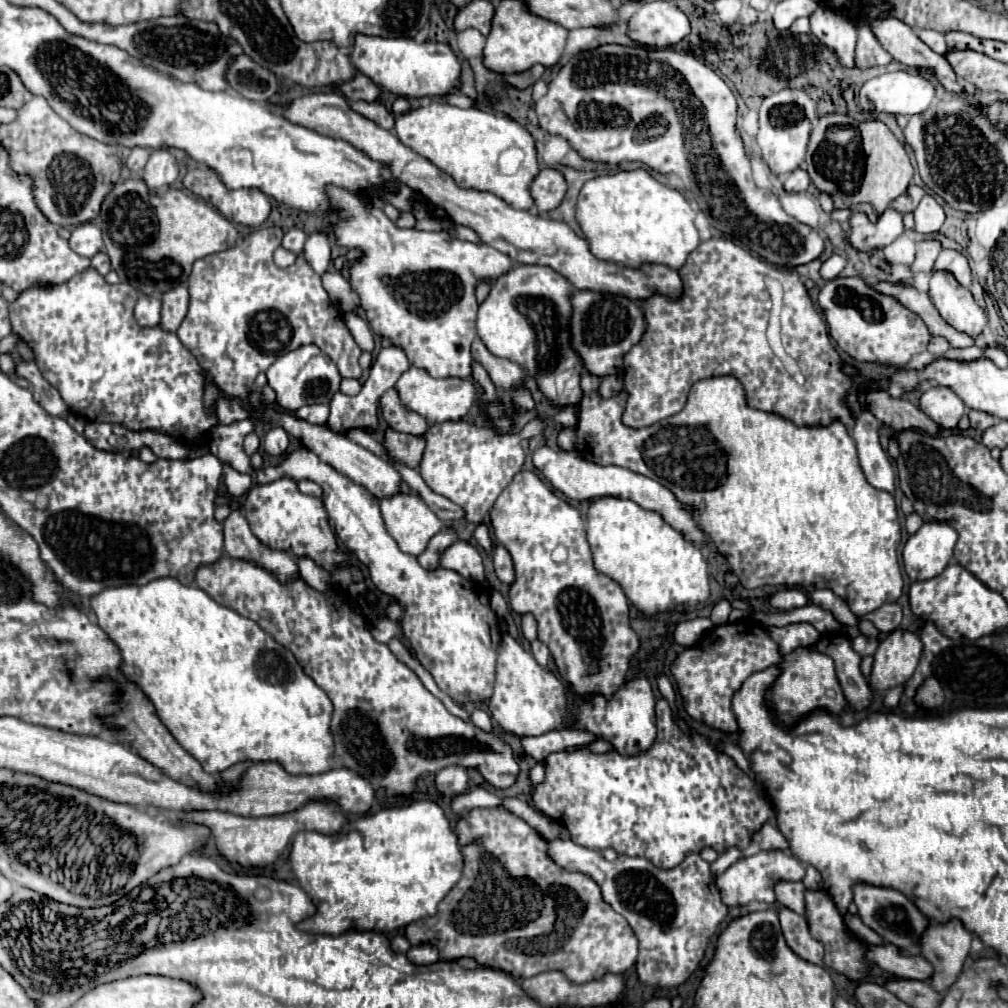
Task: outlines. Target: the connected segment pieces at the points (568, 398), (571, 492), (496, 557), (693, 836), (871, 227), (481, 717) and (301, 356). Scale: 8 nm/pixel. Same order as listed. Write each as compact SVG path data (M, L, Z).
M515 264L509 272L501 274L497 282L491 286L489 296L477 310L477 336L487 346L487 350L499 358L513 360L521 364L529 376L533 376L541 388L541 392L553 402L561 406L579 404L583 398L581 390L581 360L577 358L577 352L569 346L569 294L571 286L565 278L561 278L557 272L553 272L549 266L539 264Z
M541 446L539 450L533 452L533 464L557 490L561 490L571 500L593 500L593 498L601 498L601 496L629 498L647 510L659 512L665 518L665 522L669 522L673 528L681 530L685 534L685 538L689 538L691 542L705 544L705 534L693 522L691 512L687 512L681 506L681 502L677 502L677 498L673 496L671 490L667 490L659 482L653 482L651 478L645 478L641 474L635 474L635 472L619 468L619 466L597 466L593 462L579 458L577 452L563 452L563 450L555 452L549 446Z
M497 544L495 546L495 552L493 552L493 564L495 564L495 574L501 582L505 584L511 584L515 580L515 572L513 572L513 562L511 562L511 556L507 552L505 546Z
M659 698L656 701L656 722L659 732L657 732L657 740L655 744L637 754L637 756L621 756L617 752L607 752L607 754L593 754L589 750L577 750L577 752L555 752L555 754L549 754L545 758L545 778L543 782L535 784L533 786L533 794L531 794L531 804L543 812L545 816L549 816L551 820L557 820L559 824L567 826L569 834L571 834L571 840L577 842L579 846L585 846L585 848L591 848L591 850L603 850L603 848L613 848L617 854L625 854L625 856L641 856L641 858L647 858L649 862L653 862L657 868L673 868L673 866L679 866L687 854L693 854L693 852L701 852L703 848L713 848L717 850L717 854L723 854L725 850L729 848L739 848L739 850L745 850L753 844L753 836L761 830L763 824L771 822L771 820L777 820L777 808L769 796L769 792L765 790L763 784L759 784L755 778L751 778L749 774L745 774L731 756L727 756L725 752L717 750L715 744L711 744L703 734L699 732L685 732L679 728L677 724L677 718L671 710L668 701L665 698Z
M885 210L877 224L871 224L869 218L861 212L851 214L847 244L859 252L871 252L891 244L903 232L901 214L895 210Z
M473 708L471 710L471 722L475 726L481 726L481 730L493 730L493 724L491 724L491 716L481 710L481 708Z
M307 344L279 356L269 366L267 380L277 394L277 404L287 412L295 412L307 404L329 404L331 396L339 390L341 374L329 356L325 356L315 344Z

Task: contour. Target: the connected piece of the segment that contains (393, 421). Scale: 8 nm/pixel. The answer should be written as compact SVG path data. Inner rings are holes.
M393 388L381 396L381 414L383 414L383 420L389 424L389 428L393 428L397 432L419 436L419 434L425 434L425 430L427 430L425 418L407 410L399 402L397 392Z

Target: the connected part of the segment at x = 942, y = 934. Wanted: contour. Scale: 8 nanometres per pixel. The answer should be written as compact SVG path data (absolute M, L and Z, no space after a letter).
M959 920L945 924L929 924L921 934L921 956L933 964L933 976L927 980L933 990L949 988L969 956L971 936Z

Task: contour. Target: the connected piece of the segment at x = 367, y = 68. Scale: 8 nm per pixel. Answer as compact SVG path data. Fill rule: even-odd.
M359 34L351 50L351 62L359 72L369 76L375 84L383 86L395 96L425 98L447 96L457 90L461 78L461 62L449 44L415 42L413 38L369 38Z

